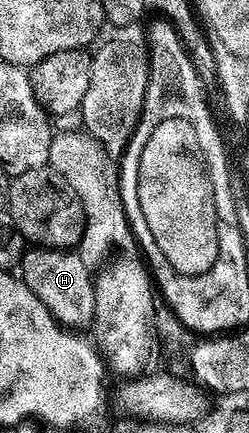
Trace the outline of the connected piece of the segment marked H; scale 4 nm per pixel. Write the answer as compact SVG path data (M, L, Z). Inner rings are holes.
M29 248L21 255L19 277L22 282L47 304L51 316L66 328L88 327L93 320L95 308L95 278L83 264L81 257L72 249Z

